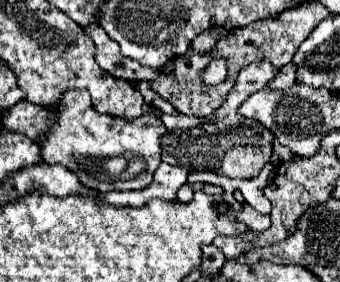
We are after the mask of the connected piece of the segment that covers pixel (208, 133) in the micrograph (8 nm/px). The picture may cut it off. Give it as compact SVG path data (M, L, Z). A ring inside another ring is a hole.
M256 61L256 65L246 65L240 69L236 85L228 93L224 105L220 105L212 117L206 117L204 123L186 131L166 131L160 141L162 161L168 165L184 167L188 171L212 171L226 177L254 179L270 161L274 135L258 121L238 115L238 108L252 93L266 87L278 75L278 71L280 69L276 69L270 61Z

